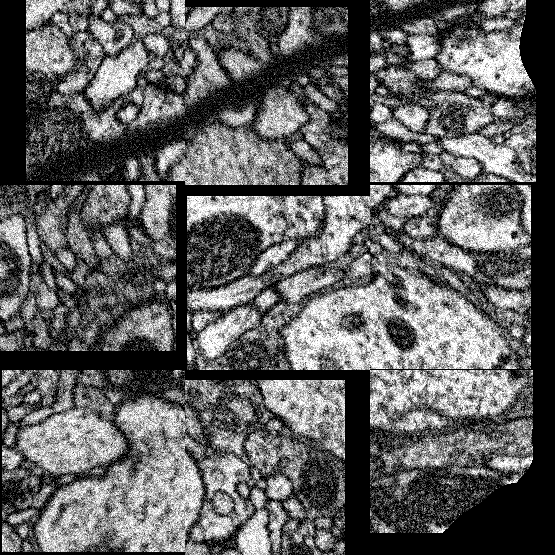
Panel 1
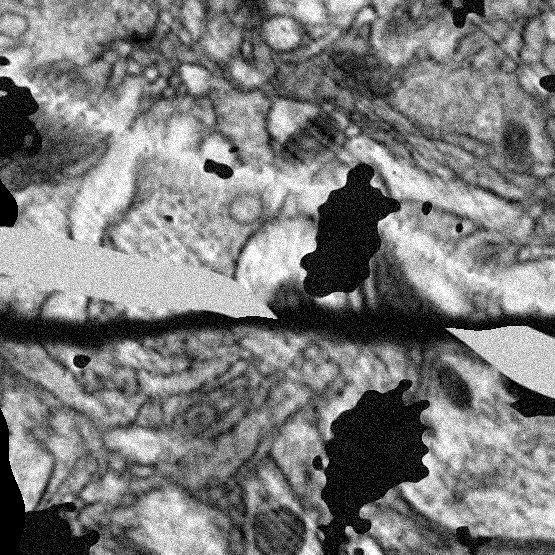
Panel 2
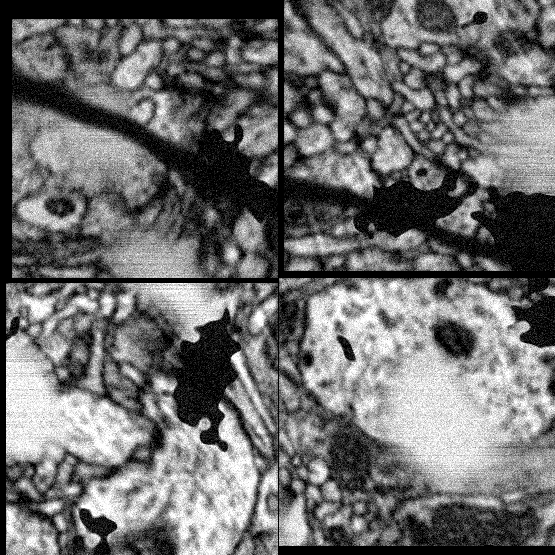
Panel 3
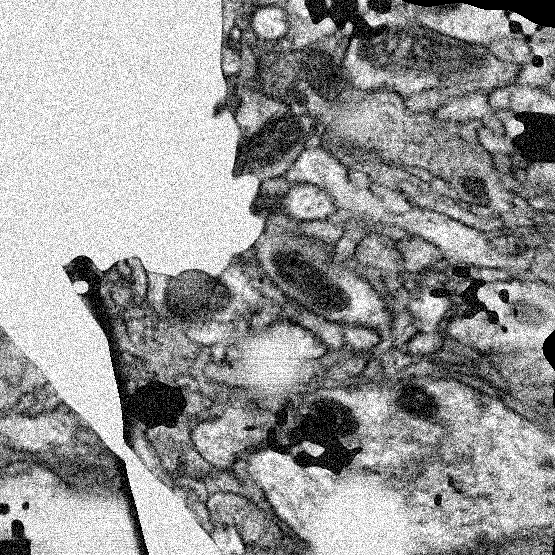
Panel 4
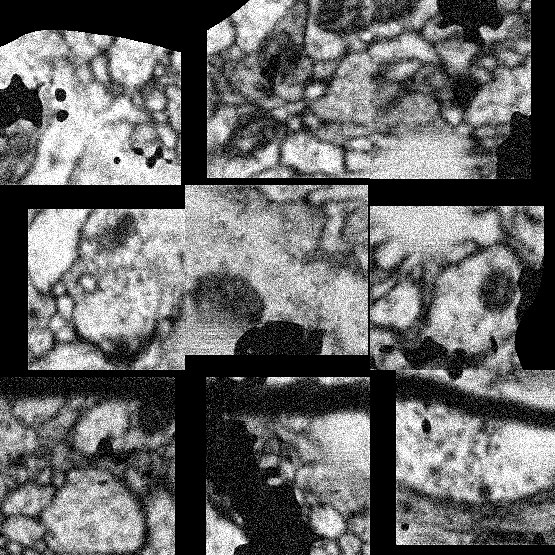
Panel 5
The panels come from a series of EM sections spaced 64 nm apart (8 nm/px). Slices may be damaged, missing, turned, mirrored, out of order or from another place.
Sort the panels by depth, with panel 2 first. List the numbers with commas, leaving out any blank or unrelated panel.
2, 4, 5, 1, 3

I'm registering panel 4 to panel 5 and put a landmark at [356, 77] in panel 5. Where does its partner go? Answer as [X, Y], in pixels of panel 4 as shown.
[378, 112]

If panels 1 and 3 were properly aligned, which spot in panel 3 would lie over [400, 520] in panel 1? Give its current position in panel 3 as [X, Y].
[424, 539]

